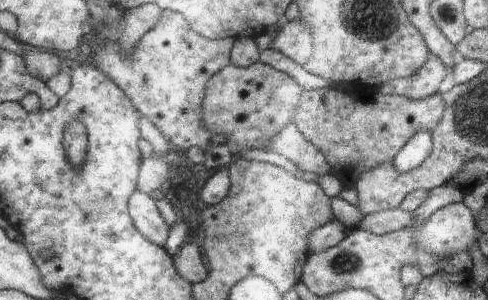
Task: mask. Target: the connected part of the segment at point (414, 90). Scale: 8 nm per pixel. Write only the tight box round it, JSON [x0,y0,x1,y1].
[375,55,450,100]

